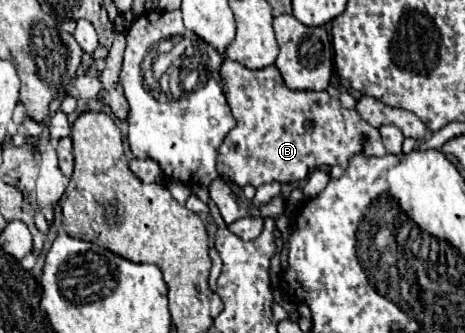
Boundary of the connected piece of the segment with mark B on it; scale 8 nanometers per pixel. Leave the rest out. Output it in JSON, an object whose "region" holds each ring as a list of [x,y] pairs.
{"region":[[[226,59],[220,69],[224,77],[224,95],[236,119],[236,127],[226,135],[218,149],[218,173],[232,179],[236,185],[254,185],[264,183],[290,183],[302,181],[310,175],[312,169],[322,165],[348,165],[348,159],[364,153],[384,157],[386,149],[382,145],[380,133],[376,127],[366,123],[356,109],[346,109],[336,97],[330,97],[326,91],[292,91],[280,79],[280,71],[270,65],[264,69],[246,69],[244,65]]]}

